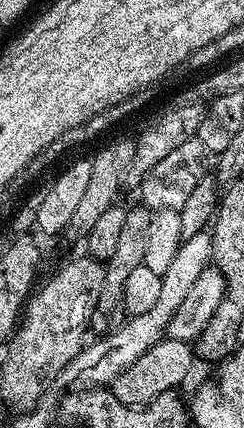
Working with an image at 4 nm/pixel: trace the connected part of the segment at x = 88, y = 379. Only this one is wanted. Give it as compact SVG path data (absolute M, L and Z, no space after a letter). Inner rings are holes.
M210 231L193 234L193 238L184 240L179 245L177 254L173 254L173 262L169 262L169 270L165 270L161 274L161 294L157 298L157 306L153 306L153 310L145 310L145 314L125 319L115 331L98 337L94 341L96 344L88 343L84 346L75 355L73 362L66 364L62 372L59 373L58 383L63 383L64 389L67 390L110 386L137 358L141 358L141 354L145 354L145 350L149 350L158 340L164 339L169 322L175 317L175 311L185 302L185 297L193 287L193 282L197 282L197 278L201 278L201 274L210 264Z

